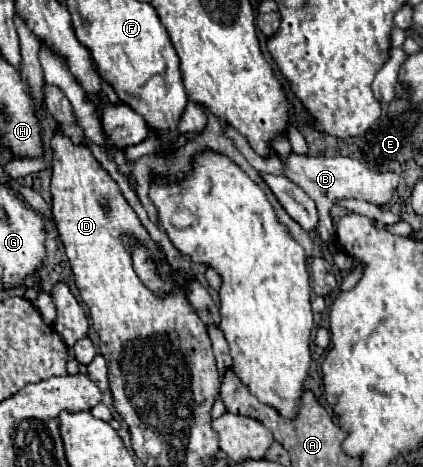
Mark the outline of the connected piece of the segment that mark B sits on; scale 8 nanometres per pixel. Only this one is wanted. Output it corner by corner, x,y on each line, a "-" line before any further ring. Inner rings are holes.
225,126
225,134
235,142
237,150
247,158
247,162
259,170
259,172
267,172
267,174
281,174
281,176
287,176
291,182
295,182
301,190
305,190
317,204
317,210
319,210
319,236
323,242
327,242
329,246
329,252
337,252
335,248
335,236
331,236
331,224
329,224
329,208
333,206
335,200
339,198
355,198
355,200
365,200
365,202
371,202
375,206
385,206
397,186
399,186
399,174
397,172
391,172
391,170
375,170
375,168
369,168
367,164
355,160
355,158
343,158
343,156
337,156
337,158
313,158
313,156
297,156
297,154
291,154
287,164
281,164
281,160
277,158
277,154
271,154
267,160
257,156
251,146
245,142
245,138
235,132
231,126

